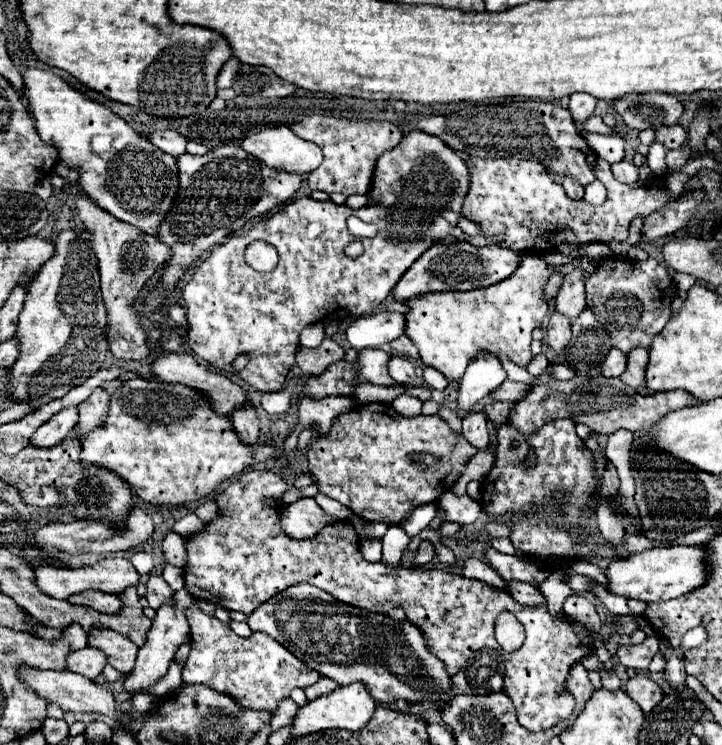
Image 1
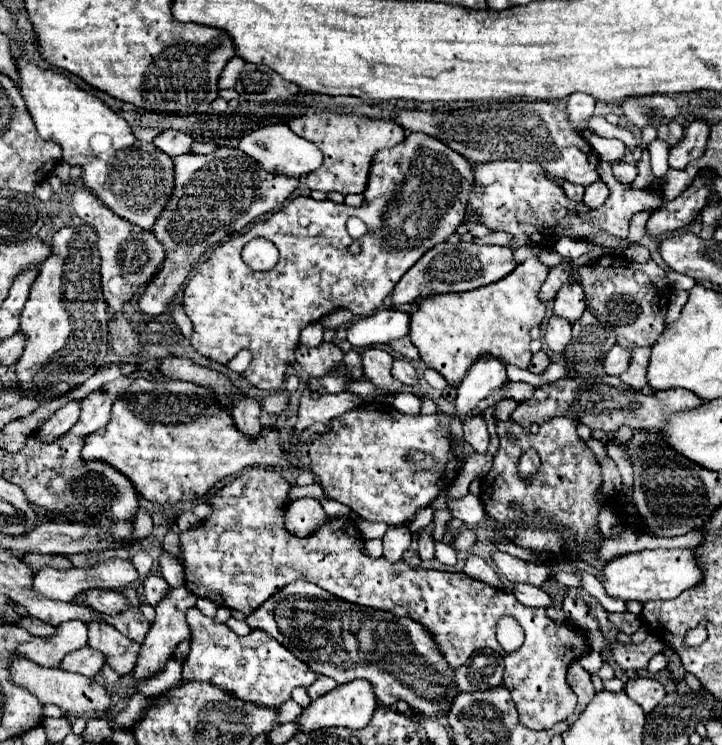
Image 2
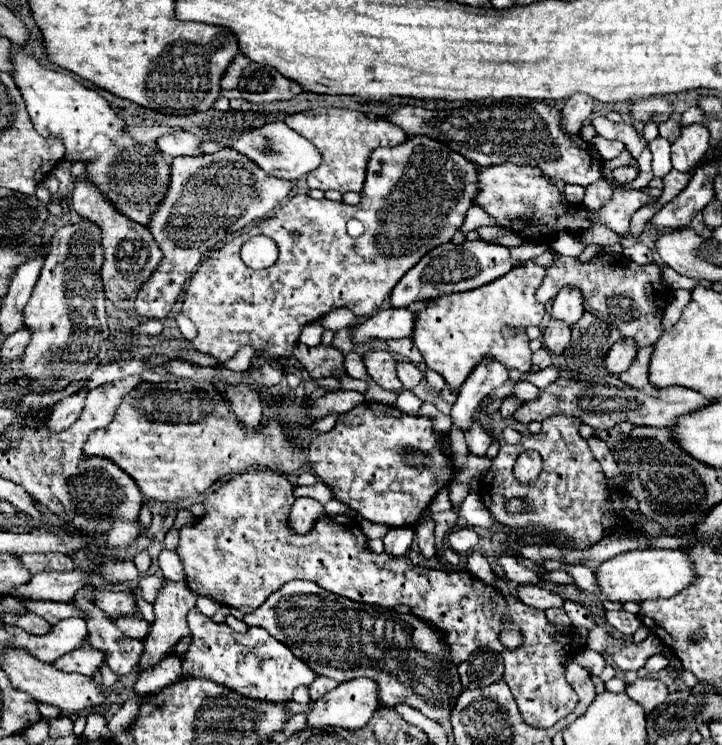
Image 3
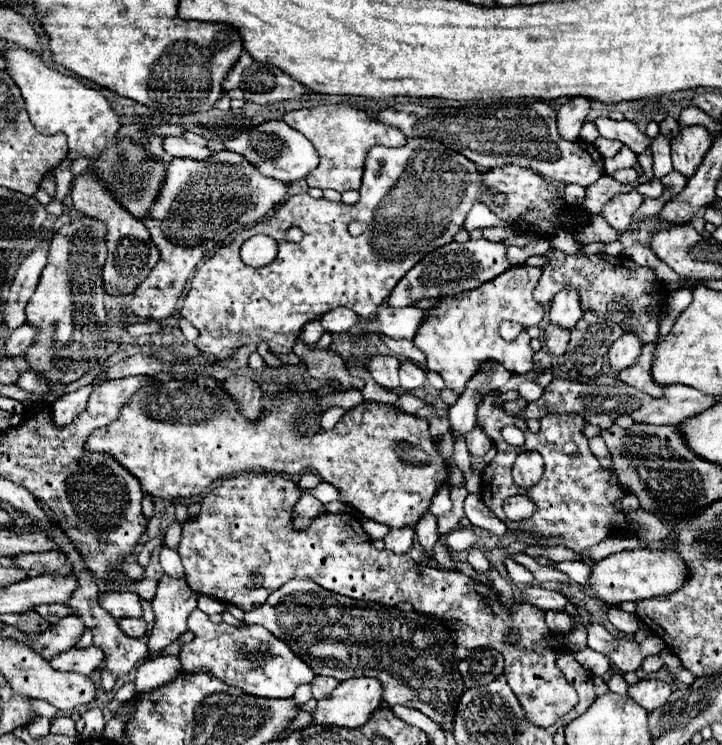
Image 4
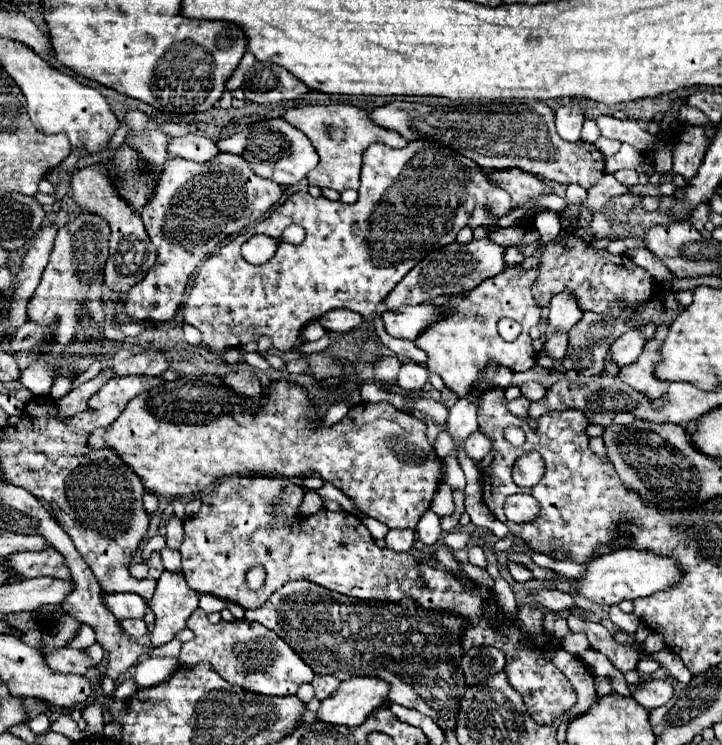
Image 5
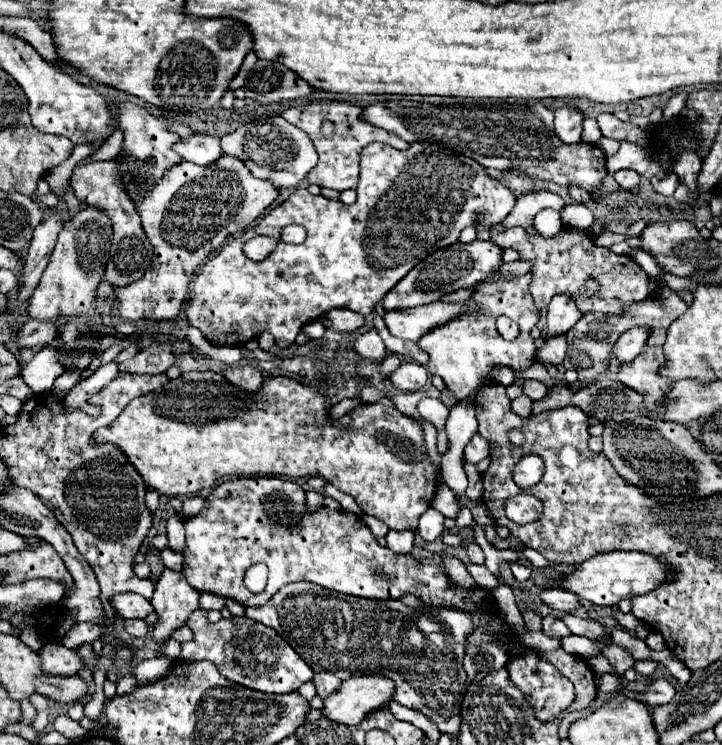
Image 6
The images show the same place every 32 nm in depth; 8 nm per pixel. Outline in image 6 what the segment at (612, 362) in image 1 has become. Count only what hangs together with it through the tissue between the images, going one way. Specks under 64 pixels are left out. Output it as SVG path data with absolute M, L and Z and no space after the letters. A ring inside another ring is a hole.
M636 326L636 328L630 328L626 330L618 342L614 344L614 354L616 358L624 364L624 362L632 362L644 348L648 340L648 328L644 326Z

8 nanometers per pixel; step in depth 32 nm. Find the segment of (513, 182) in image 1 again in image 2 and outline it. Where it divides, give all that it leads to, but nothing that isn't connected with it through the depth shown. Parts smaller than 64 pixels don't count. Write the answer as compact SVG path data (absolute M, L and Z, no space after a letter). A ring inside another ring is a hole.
M500 160L500 162L486 162L476 164L474 168L474 192L468 200L468 210L476 210L482 214L484 226L498 232L508 232L514 236L514 244L510 248L518 248L524 244L536 244L552 248L552 244L560 236L570 238L586 238L592 236L596 230L606 230L618 238L628 236L628 222L640 210L656 210L662 206L662 196L654 194L652 190L634 190L630 186L620 184L610 170L610 164L602 162L598 168L600 178L608 184L610 196L608 200L592 210L584 202L572 202L566 198L564 190L556 184L554 178L548 178L540 164L534 162L514 162L514 160Z

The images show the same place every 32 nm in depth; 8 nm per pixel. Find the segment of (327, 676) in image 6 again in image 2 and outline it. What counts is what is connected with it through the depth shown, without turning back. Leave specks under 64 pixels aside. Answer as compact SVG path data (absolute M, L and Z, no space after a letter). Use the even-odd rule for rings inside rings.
M318 676L318 680L316 680L312 686L308 686L308 696L310 696L312 700L316 700L316 698L320 698L322 694L334 690L336 686L338 686L338 684L336 684L332 678L328 678L328 676Z

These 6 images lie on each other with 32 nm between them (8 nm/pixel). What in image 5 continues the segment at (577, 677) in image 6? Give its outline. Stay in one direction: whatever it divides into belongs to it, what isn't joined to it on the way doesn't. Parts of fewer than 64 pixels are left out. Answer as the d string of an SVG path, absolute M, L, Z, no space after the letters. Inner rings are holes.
M556 648L550 652L550 660L556 664L556 666L562 666L564 668L564 676L572 682L576 694L578 694L578 702L572 706L570 714L582 714L586 712L592 702L598 700L596 696L596 690L594 690L594 676L592 672L586 668L586 664L568 654L564 648Z

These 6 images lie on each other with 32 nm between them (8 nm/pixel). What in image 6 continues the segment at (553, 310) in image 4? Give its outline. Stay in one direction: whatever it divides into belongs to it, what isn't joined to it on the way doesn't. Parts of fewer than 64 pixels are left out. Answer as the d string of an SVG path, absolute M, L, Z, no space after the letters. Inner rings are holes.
M554 296L554 300L548 304L546 314L546 336L560 336L566 334L578 320L582 318L582 312L576 308L574 300L570 296Z

